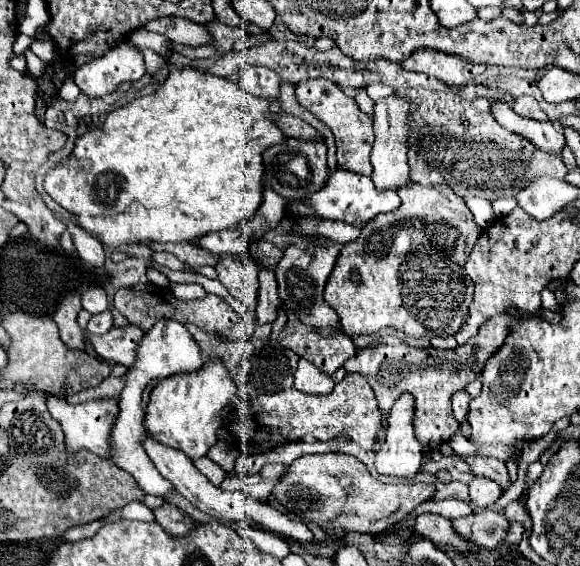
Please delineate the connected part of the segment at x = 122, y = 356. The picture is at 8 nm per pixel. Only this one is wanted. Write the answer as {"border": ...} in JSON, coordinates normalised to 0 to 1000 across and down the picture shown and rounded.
{"border":[[[221,571],[217,578],[193,578],[193,585],[186,585],[176,595],[155,592],[155,602],[162,610],[162,620],[176,634],[183,638],[193,634],[217,648],[228,648],[234,638],[238,606],[245,606],[248,595],[252,595],[252,585],[245,585],[238,574]]]}

